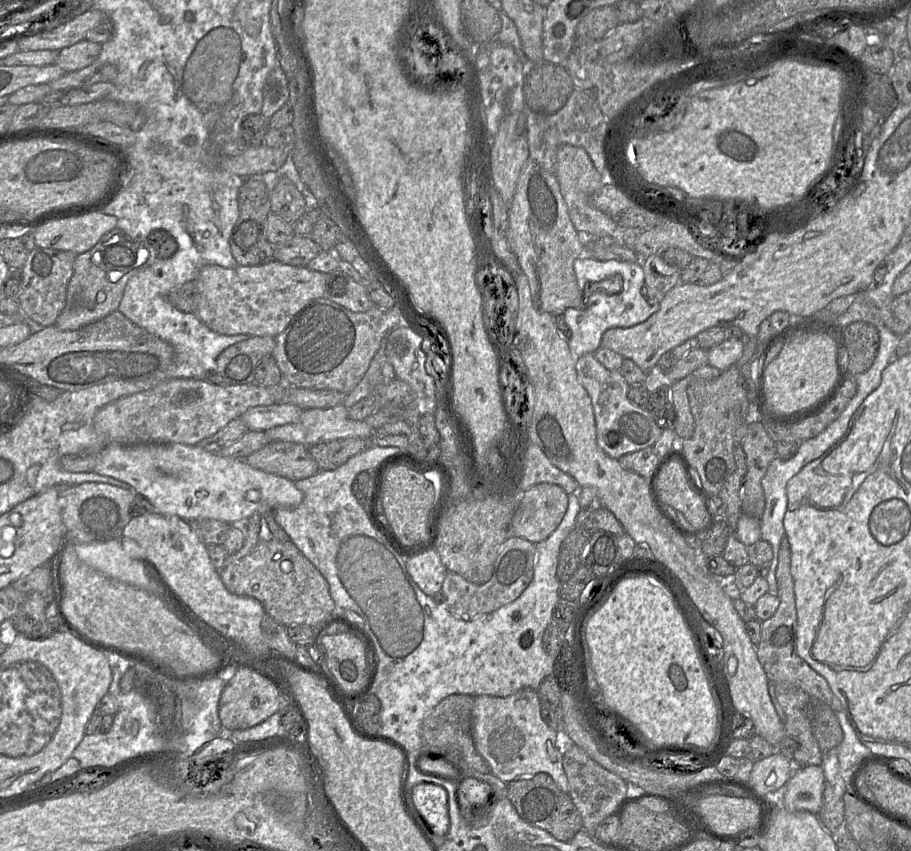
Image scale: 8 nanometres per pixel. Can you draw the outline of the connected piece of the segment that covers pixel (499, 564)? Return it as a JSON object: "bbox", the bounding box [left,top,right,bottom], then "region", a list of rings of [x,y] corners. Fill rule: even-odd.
{"bbox":[441,536,535,620],"region":[[[509,536],[502,544],[492,576],[484,584],[474,584],[452,571],[447,571],[441,592],[445,595],[447,610],[462,620],[487,615],[516,600],[533,579],[535,544],[517,536]]]}

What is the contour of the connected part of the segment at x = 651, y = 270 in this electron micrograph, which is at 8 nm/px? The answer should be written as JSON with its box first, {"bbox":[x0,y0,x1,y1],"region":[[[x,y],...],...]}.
{"bbox":[642,254,681,303],"region":[[[658,254],[649,256],[642,268],[646,296],[657,303],[660,303],[667,292],[681,282],[681,271],[667,264]]]}

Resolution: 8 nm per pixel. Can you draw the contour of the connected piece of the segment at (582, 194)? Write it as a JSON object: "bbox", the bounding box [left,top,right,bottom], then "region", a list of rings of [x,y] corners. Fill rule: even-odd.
{"bbox":[556,144,618,236],"region":[[[563,144],[557,149],[556,177],[570,219],[578,233],[587,232],[593,236],[618,235],[617,223],[590,203],[590,196],[603,186],[603,179],[584,148]]]}

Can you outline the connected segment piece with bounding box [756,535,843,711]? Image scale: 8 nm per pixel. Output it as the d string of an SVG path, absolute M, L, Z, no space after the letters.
M787 537L780 543L779 562L776 569L778 597L780 604L767 620L761 621L761 637L756 647L758 659L770 682L790 683L800 687L812 697L823 700L834 711L843 710L840 700L832 692L826 679L818 674L796 651L797 611L794 594L794 581L790 570L791 549Z

